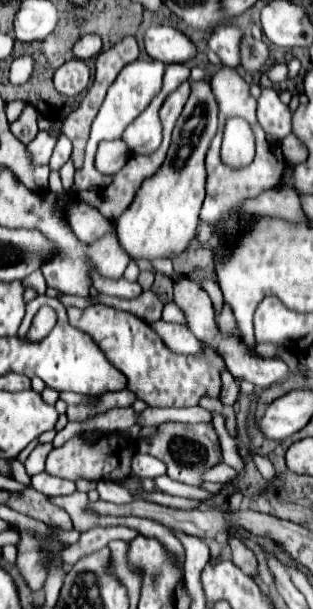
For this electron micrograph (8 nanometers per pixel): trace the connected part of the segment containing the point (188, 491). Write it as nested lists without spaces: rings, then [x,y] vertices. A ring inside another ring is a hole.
[[[167,474],[165,476],[157,476],[155,484],[157,484],[159,492],[169,494],[169,496],[185,496],[185,498],[198,500],[205,500],[213,496],[211,492],[207,492],[203,488],[195,488],[195,486],[187,486],[187,484],[181,484],[177,480],[171,480]]]

